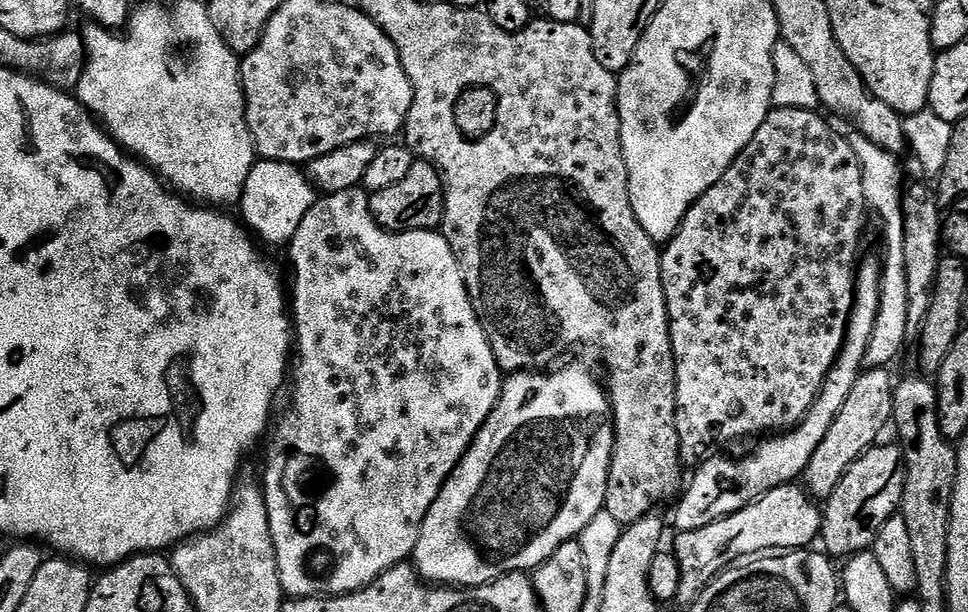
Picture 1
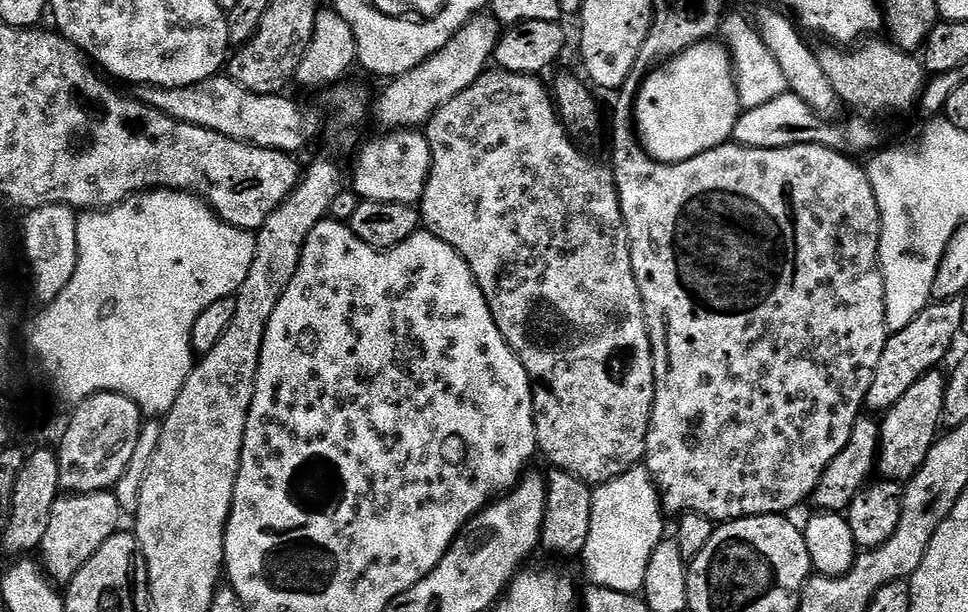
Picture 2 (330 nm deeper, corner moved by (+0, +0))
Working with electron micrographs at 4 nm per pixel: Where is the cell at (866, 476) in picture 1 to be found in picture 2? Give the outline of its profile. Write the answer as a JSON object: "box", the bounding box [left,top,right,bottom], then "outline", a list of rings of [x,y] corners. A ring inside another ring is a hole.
{"box":[878,370,946,482],"outline":[[[933,370],[927,372],[910,390],[906,390],[902,402],[894,405],[889,412],[883,413],[880,420],[880,454],[878,457],[878,472],[885,480],[891,482],[907,482],[912,479],[912,475],[926,462],[926,454],[930,454],[932,443],[938,439],[938,431],[941,427],[940,415],[942,414],[942,402],[944,401],[944,385],[946,376],[943,371]]]}

